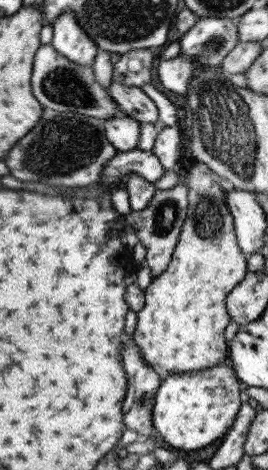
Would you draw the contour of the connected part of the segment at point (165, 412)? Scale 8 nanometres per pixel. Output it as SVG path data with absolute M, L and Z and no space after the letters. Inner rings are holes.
M229 362L188 373L169 373L160 381L153 405L153 427L161 439L180 449L194 450L214 443L233 426L242 401L243 384Z

